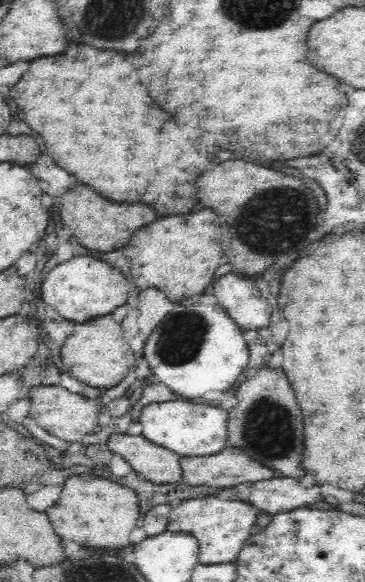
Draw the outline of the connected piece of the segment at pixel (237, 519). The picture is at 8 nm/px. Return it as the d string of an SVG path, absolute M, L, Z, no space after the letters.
M216 496L203 499L188 499L172 510L168 516L166 530L173 533L191 534L199 544L198 562L200 565L219 566L228 562L235 562L244 542L251 535L250 530L260 513L244 501L220 500Z

